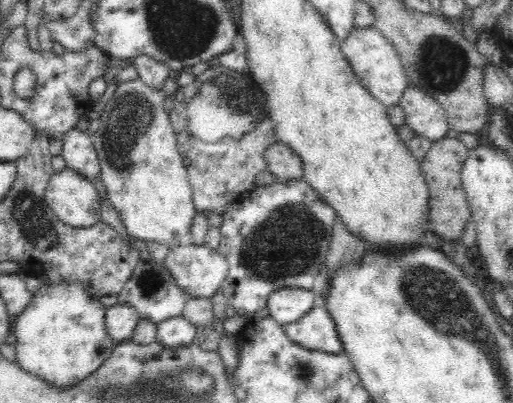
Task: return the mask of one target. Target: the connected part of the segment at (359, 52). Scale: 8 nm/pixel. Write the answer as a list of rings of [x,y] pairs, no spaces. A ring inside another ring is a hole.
[[[352,27],[348,37],[341,41],[341,53],[364,87],[386,107],[399,104],[400,96],[409,84],[399,54],[378,28]]]

